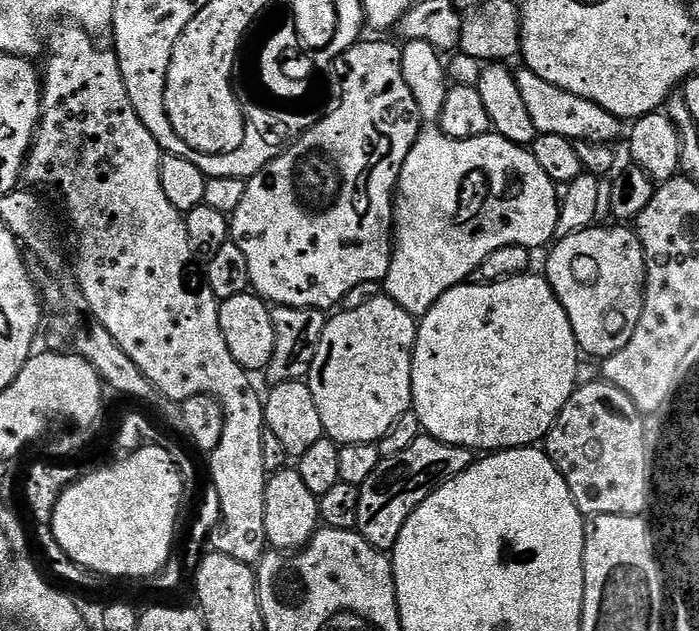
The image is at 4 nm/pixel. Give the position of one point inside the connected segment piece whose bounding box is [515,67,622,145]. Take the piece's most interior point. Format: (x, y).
(552, 110)

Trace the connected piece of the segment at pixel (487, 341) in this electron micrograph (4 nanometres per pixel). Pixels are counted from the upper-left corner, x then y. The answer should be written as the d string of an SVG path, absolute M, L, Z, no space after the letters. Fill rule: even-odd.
M521 274L509 276L506 280L493 280L491 284L474 284L465 282L446 290L425 316L419 317L416 329L416 345L412 351L412 406L411 411L420 419L421 429L447 444L459 448L471 448L481 453L491 454L503 452L506 448L531 448L539 445L554 426L558 414L566 406L573 392L578 387L576 380L576 359L581 359L580 347L576 345L574 330L570 326L570 318L566 318L566 310L562 310L562 302L554 294L543 275Z

